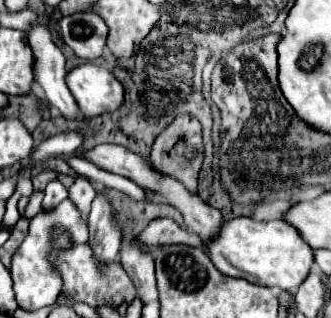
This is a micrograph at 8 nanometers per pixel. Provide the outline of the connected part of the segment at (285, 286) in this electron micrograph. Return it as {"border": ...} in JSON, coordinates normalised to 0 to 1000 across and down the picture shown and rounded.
{"border":[[[716,682],[674,708],[674,726],[625,764],[631,802],[644,833],[680,858],[680,814],[734,852],[722,871],[801,903],[843,903],[855,915],[891,915],[940,858],[940,840],[952,827],[940,770],[909,745],[909,733],[867,701],[861,689],[831,695],[770,695],[752,682]]]}

